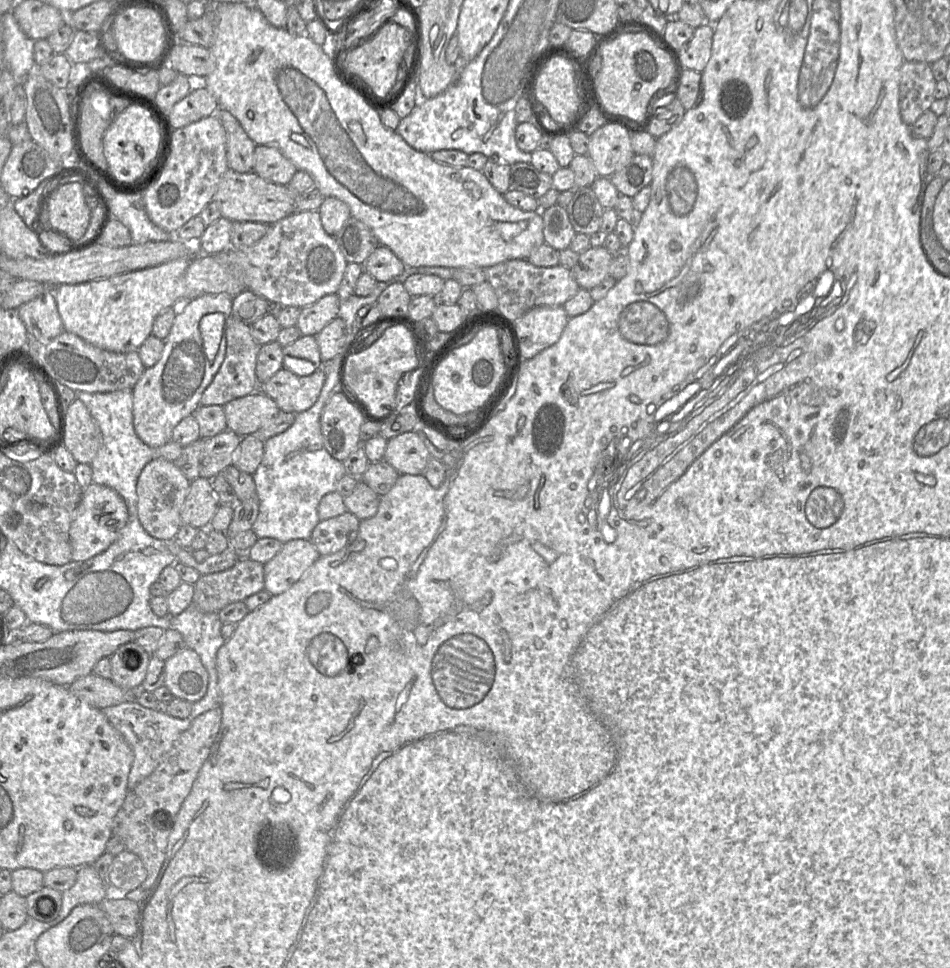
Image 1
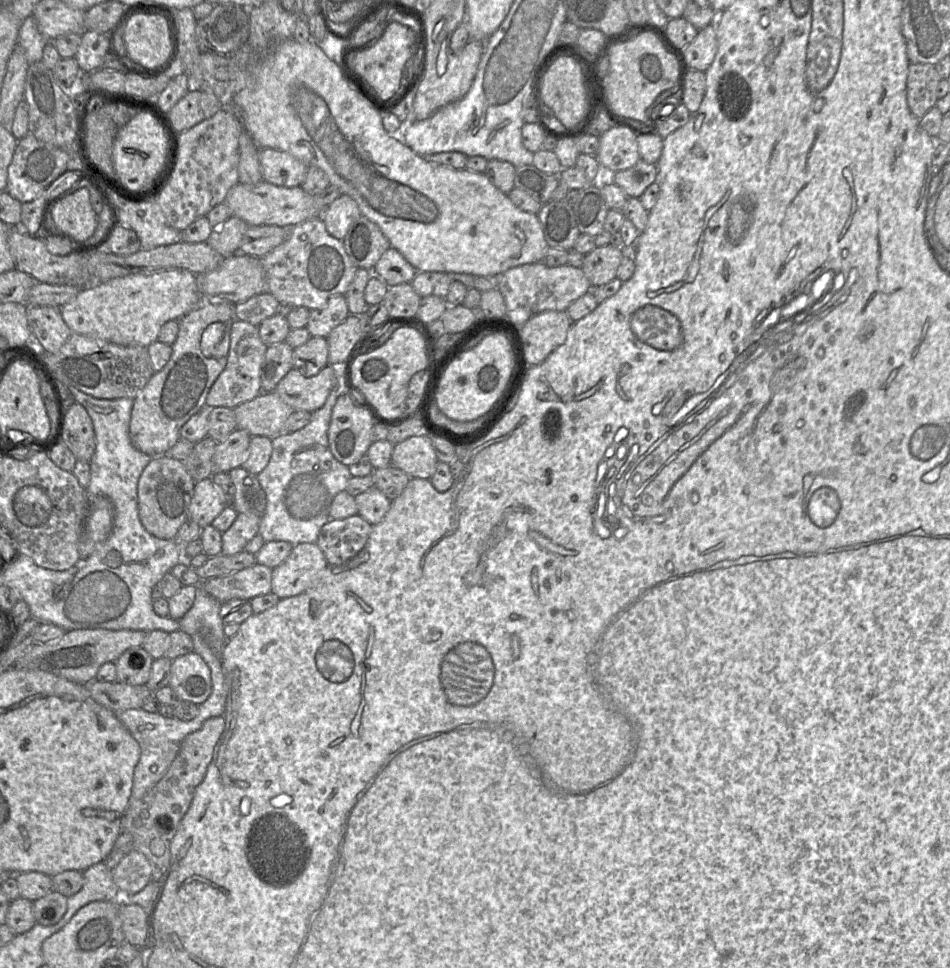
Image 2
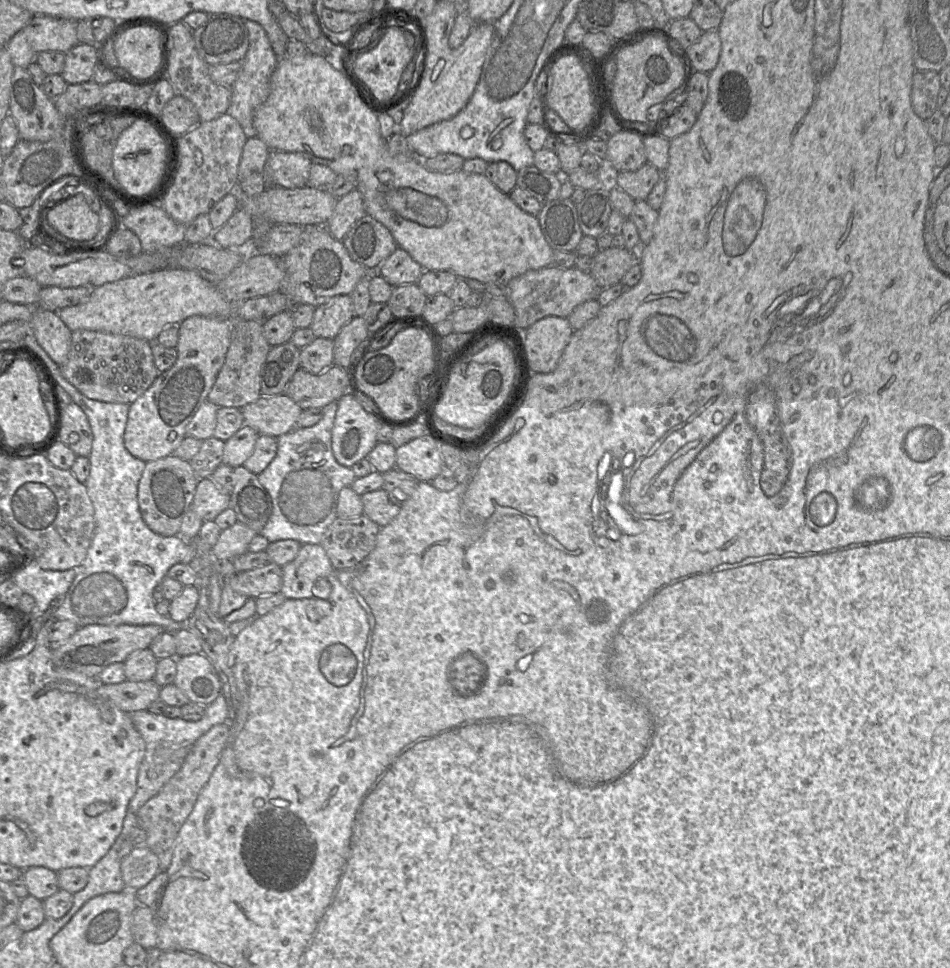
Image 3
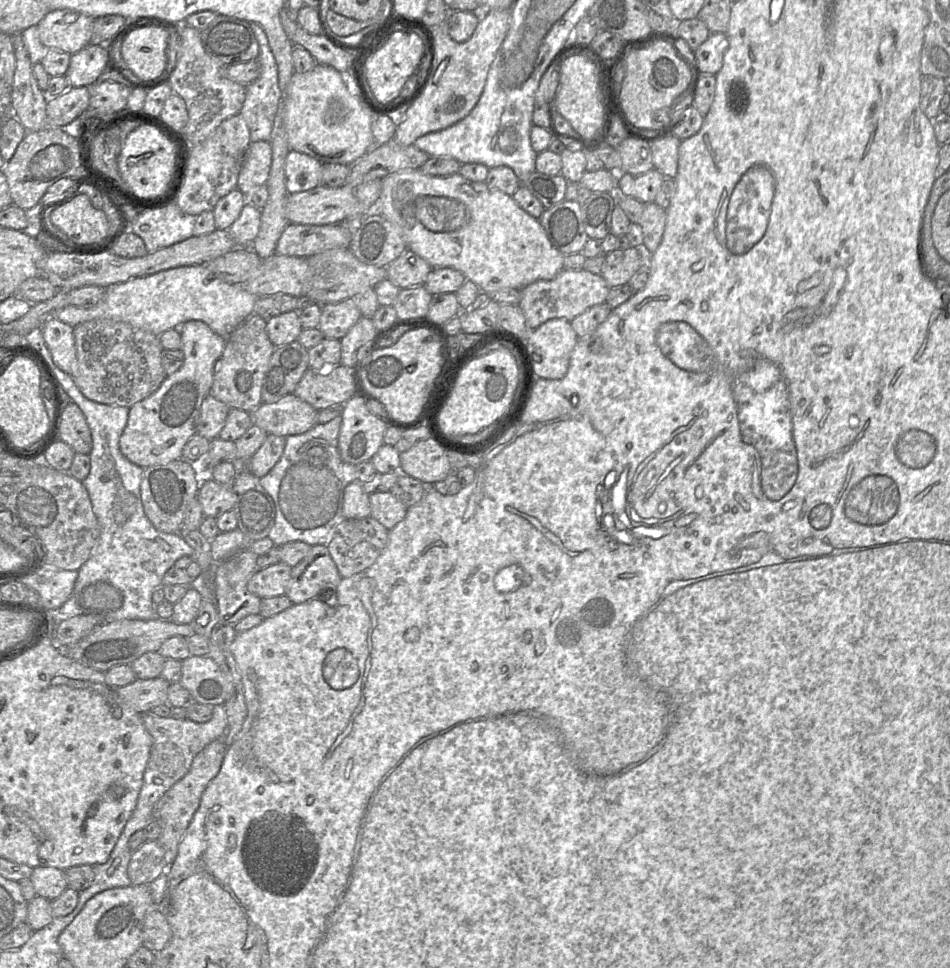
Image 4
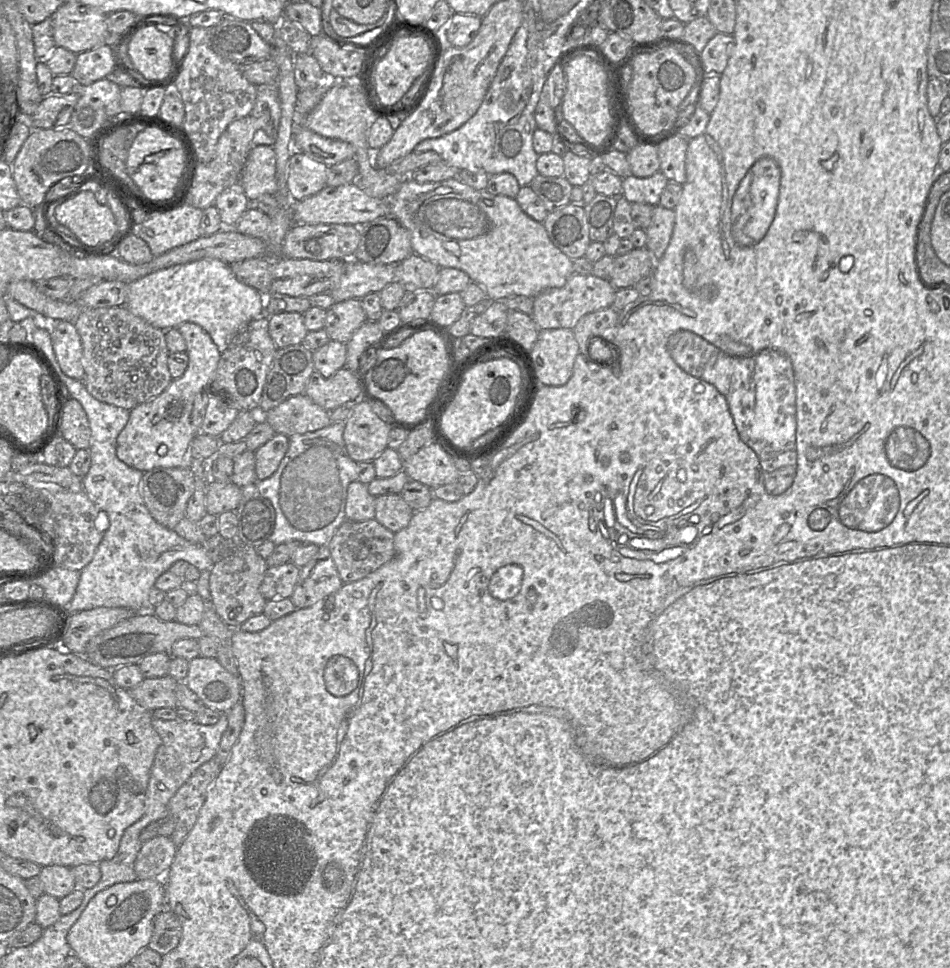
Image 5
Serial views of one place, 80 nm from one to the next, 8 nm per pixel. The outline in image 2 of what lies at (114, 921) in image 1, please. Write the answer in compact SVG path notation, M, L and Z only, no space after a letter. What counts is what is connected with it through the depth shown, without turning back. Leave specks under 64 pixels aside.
M117 902L119 903L118 916L125 940L137 948L144 947L148 942L149 915L137 904Z

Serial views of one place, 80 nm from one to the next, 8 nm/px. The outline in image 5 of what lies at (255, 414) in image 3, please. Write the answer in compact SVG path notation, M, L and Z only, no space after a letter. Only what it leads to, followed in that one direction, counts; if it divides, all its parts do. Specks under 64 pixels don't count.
M305 394L285 400L266 413L260 413L276 432L288 437L315 432L332 424L329 412L314 403Z

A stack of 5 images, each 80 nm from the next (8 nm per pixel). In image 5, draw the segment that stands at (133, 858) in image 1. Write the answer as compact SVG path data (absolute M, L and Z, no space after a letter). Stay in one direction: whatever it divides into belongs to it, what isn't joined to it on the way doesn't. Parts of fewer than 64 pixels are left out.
M156 836L142 844L135 860L136 880L161 879L170 868L178 847L168 836Z

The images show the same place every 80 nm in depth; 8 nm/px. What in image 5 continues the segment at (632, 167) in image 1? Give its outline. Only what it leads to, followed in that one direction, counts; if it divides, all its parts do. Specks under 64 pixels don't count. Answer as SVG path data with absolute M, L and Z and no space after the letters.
M660 171L644 178L630 175L622 178L622 195L630 203L660 205L660 195L667 183L668 179Z

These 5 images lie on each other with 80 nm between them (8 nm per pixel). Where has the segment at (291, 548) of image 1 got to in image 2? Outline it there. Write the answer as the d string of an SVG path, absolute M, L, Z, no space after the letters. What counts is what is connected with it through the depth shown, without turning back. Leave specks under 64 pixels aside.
M316 543L294 545L289 556L272 569L271 592L280 599L298 595L314 586L328 563Z

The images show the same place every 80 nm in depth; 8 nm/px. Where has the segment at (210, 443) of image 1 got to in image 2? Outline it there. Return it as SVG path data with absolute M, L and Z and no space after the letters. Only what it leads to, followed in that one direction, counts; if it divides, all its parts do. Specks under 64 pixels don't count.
M235 429L222 442L218 442L213 455L213 473L229 472L241 467L250 446L251 435L243 429Z

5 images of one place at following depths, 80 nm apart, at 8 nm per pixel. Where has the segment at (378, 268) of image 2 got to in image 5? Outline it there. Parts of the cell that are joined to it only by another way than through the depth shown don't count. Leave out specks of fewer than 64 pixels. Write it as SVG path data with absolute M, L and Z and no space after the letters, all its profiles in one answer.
M412 253L409 257L398 264L387 264L387 265L396 265L396 276L395 281L400 283L406 292L415 292L422 290L432 290L440 268L432 261Z

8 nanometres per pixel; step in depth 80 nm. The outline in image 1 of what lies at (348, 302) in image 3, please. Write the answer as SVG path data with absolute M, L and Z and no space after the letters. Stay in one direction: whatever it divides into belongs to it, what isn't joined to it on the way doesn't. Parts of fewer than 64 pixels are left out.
M328 294L311 305L301 308L297 327L302 335L317 335L328 323L338 317L341 299Z

